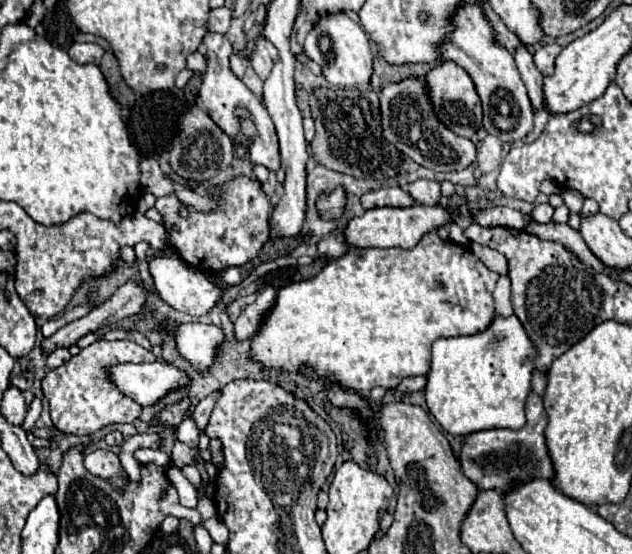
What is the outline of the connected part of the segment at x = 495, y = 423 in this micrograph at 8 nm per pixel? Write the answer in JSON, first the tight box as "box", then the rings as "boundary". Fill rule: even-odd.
{"box":[425,314,537,436],"boundary":[[[495,314],[487,330],[479,334],[435,340],[431,370],[427,374],[427,386],[425,386],[429,412],[441,424],[441,428],[453,436],[465,436],[465,434],[473,434],[473,432],[489,430],[489,428],[511,428],[511,430],[523,428],[525,398],[531,392],[531,374],[533,374],[535,356],[537,356],[537,348],[527,336],[517,316],[503,318]]]}

